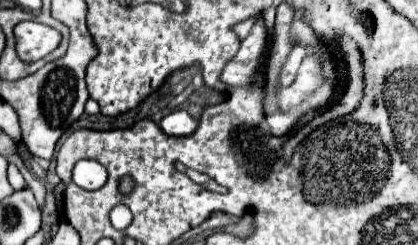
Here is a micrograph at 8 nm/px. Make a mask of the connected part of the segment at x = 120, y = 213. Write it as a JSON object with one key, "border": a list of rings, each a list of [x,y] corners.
{"border":[[[123,204],[115,206],[110,212],[111,224],[118,229],[127,228],[131,224],[132,219],[131,211]]]}

